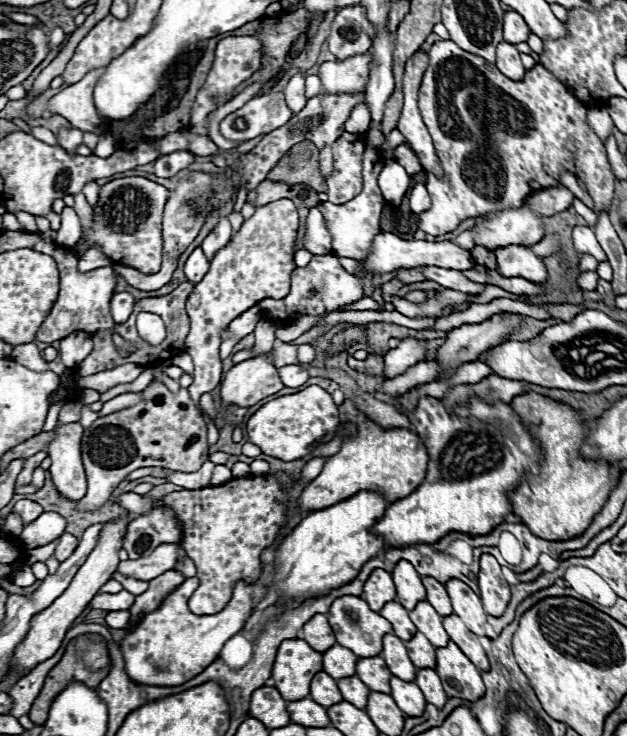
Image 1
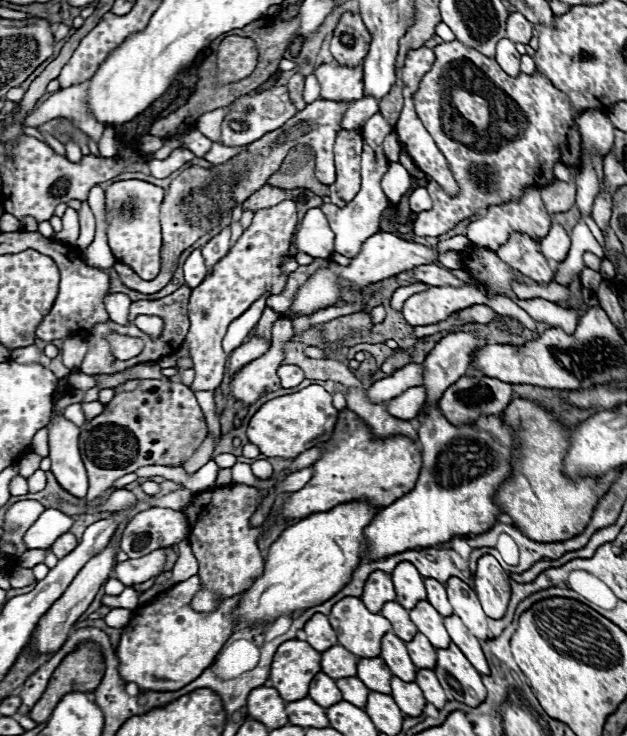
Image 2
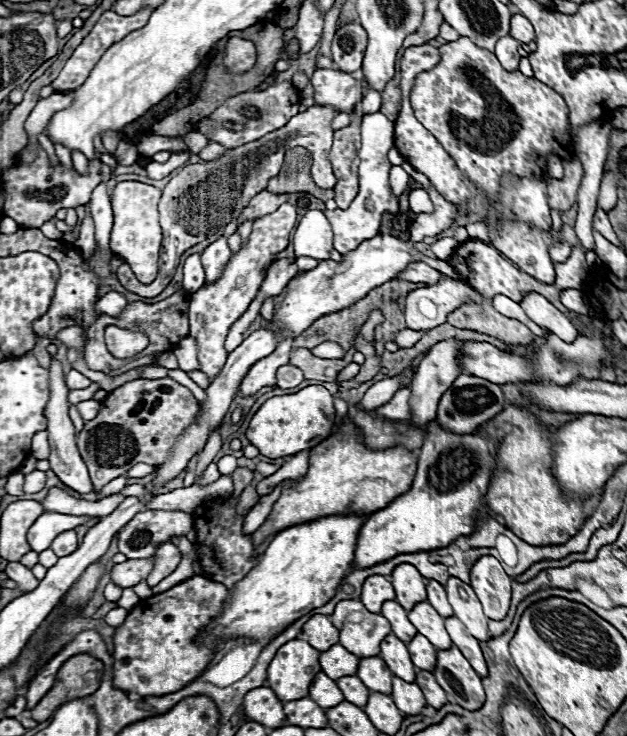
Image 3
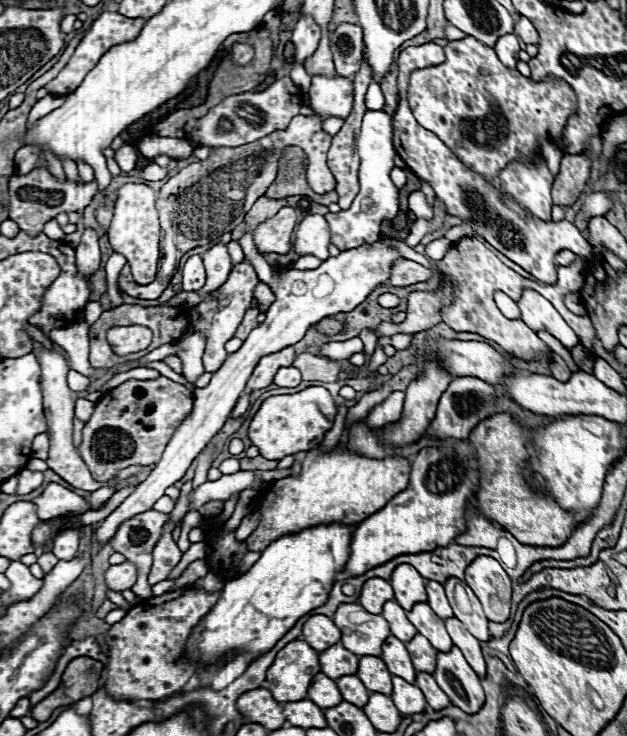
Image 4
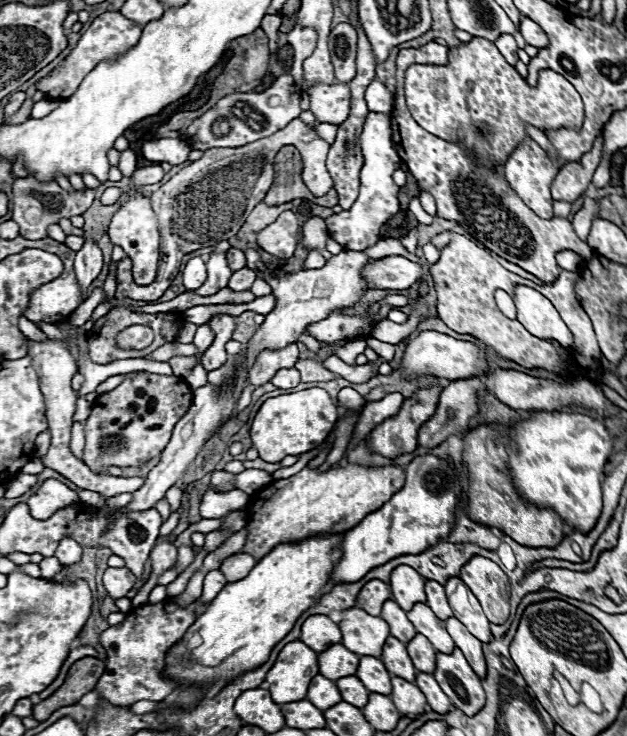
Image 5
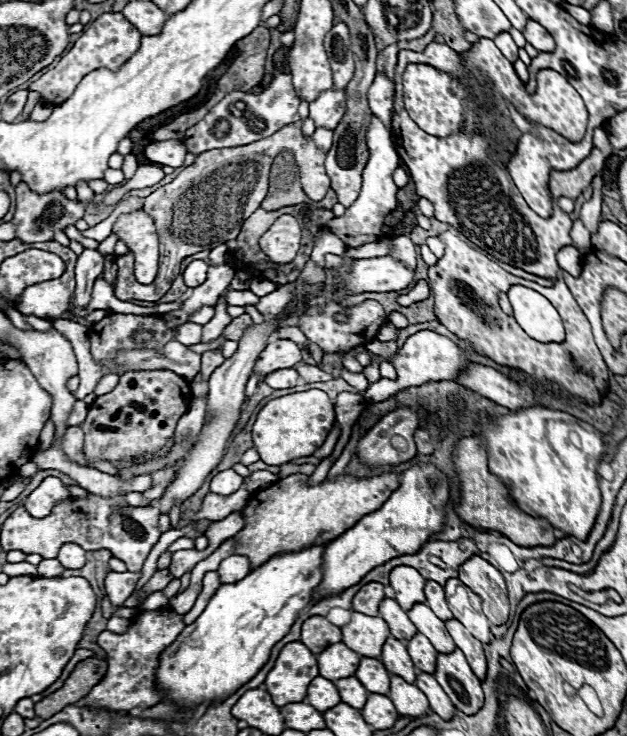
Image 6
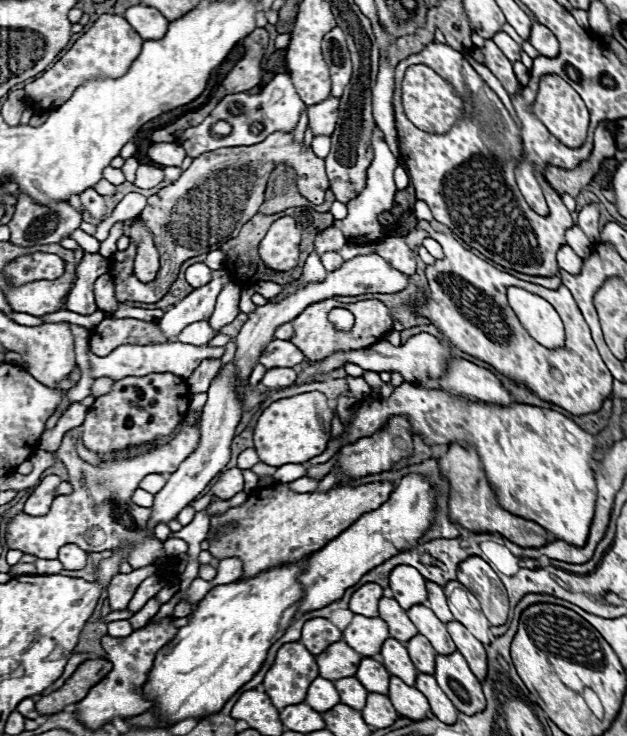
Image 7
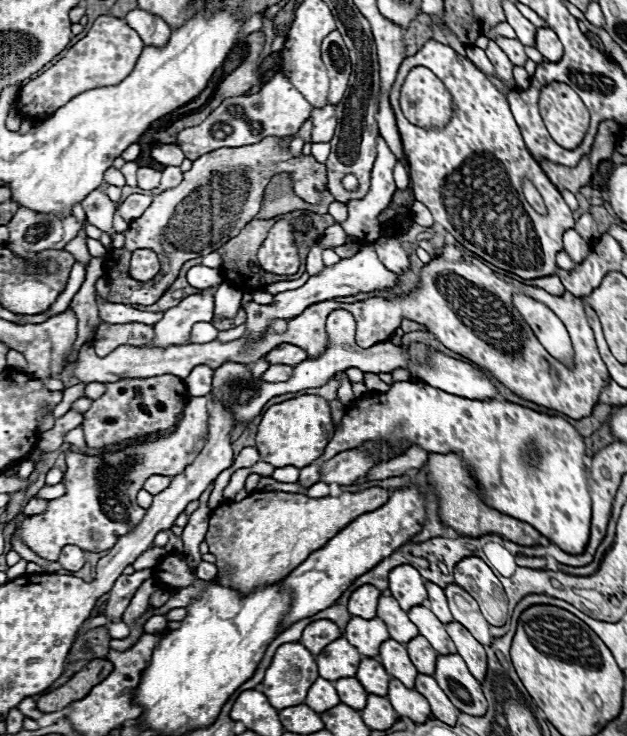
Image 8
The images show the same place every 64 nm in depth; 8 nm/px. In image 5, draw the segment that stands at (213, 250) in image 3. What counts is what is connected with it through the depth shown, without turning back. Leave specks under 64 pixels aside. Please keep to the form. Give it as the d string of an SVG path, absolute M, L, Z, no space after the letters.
M210 254L210 260L206 262L206 266L208 266L208 278L200 288L194 290L198 296L214 296L218 290L226 288L232 276L232 270L228 268L228 262L226 262L226 254Z

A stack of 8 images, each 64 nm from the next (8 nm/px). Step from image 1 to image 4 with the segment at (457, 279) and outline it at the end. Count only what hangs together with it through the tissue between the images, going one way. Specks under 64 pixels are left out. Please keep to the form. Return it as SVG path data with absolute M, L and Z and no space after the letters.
M396 260L392 266L390 266L390 278L386 280L386 284L390 286L398 286L398 288L404 288L404 286L410 286L410 284L416 284L416 282L426 282L434 272L430 268L424 268L412 260Z

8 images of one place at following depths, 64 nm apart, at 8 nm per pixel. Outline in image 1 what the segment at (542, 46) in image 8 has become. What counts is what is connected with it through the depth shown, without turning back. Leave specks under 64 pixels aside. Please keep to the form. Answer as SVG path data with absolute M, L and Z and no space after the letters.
M506 12L504 16L504 40L510 44L526 42L530 36L528 24L518 16L518 12Z

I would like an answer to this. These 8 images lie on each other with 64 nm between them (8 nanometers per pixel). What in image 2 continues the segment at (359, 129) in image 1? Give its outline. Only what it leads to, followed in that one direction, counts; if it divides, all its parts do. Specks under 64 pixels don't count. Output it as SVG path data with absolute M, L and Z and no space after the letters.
M364 96L362 100L356 100L350 104L350 108L344 112L340 126L350 130L350 128L362 128L362 124L378 112L378 100L374 100L374 96Z

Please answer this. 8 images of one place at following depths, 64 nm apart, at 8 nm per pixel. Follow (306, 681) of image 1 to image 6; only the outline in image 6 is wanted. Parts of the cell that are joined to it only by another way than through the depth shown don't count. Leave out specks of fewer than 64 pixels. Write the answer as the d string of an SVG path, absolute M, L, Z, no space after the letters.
M290 642L280 650L264 686L274 704L282 706L290 704L290 700L304 700L306 688L314 676L318 676L316 656L302 642Z

